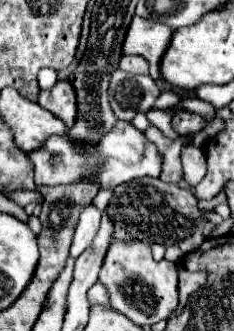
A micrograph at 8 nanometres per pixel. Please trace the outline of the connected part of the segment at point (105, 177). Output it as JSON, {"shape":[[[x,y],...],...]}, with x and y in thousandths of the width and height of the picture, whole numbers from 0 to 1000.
{"shape":[[[496,366],[487,390],[427,414],[419,432],[350,432],[316,426],[291,402],[222,408],[179,450],[111,462],[120,486],[145,511],[145,553],[154,559],[282,559],[282,553],[342,553],[376,547],[419,559],[419,571],[487,571],[513,553],[641,529],[684,529],[684,468],[675,450],[615,414],[615,396],[581,390],[556,366]]]}

